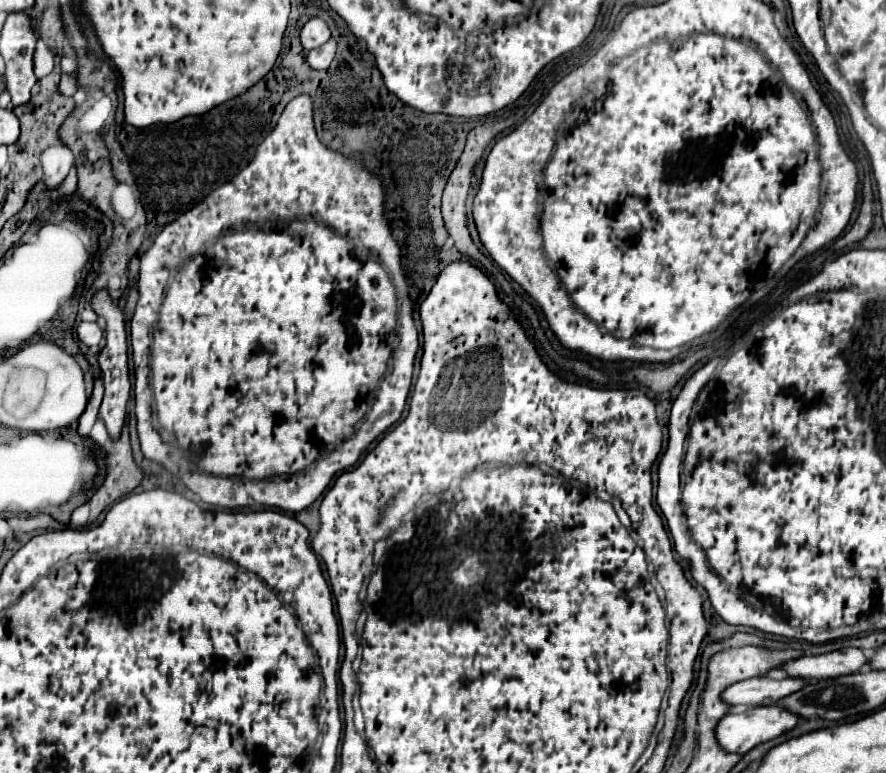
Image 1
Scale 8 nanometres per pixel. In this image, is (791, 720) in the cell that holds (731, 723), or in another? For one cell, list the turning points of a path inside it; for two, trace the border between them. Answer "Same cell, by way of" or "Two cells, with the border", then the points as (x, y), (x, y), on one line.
Same cell, by way of (761, 728)

